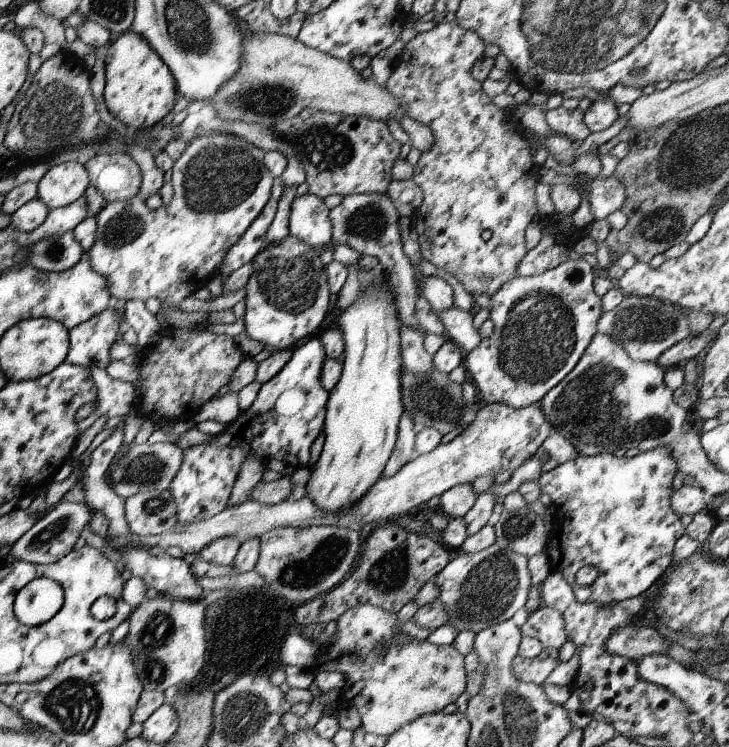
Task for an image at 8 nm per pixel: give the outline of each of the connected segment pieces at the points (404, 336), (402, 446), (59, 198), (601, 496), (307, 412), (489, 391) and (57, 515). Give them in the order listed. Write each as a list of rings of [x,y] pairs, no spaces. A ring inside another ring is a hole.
[[[399,326],[399,350],[401,350],[401,364],[405,372],[413,374],[425,374],[433,368],[433,356],[429,356],[423,350],[423,336],[409,328],[409,326]]]
[[[407,412],[401,414],[401,420],[399,420],[399,426],[397,426],[397,440],[395,440],[395,446],[393,446],[393,452],[381,472],[383,478],[389,478],[393,476],[403,464],[407,464],[409,460],[413,460],[413,444],[415,444],[415,426],[413,426],[413,420]]]
[[[63,162],[57,164],[53,168],[49,168],[43,178],[37,184],[37,200],[43,202],[47,206],[47,210],[55,210],[55,208],[65,208],[71,202],[75,202],[77,198],[85,196],[85,188],[89,186],[89,176],[85,166],[81,166],[79,162]]]
[[[653,448],[647,452],[639,452],[633,458],[615,458],[613,454],[597,454],[575,458],[559,464],[557,468],[541,474],[537,480],[541,494],[547,494],[551,500],[551,534],[549,542],[545,544],[545,554],[549,560],[551,574],[561,574],[567,586],[571,588],[575,602],[579,604],[611,604],[631,600],[669,572],[671,568],[671,554],[675,540],[685,534],[681,518],[671,510],[671,482],[675,478],[677,464],[675,458],[669,456],[669,448]],[[583,566],[597,568],[597,578],[589,586],[575,584],[575,574]]]
[[[307,338],[293,348],[293,356],[285,362],[279,374],[259,388],[253,404],[239,412],[237,418],[213,438],[213,442],[183,450],[181,466],[169,484],[169,494],[177,510],[175,526],[203,522],[225,510],[231,490],[235,488],[239,466],[247,454],[259,456],[263,462],[281,462],[293,470],[309,466],[311,444],[319,432],[323,432],[325,404],[329,400],[329,394],[321,388],[319,380],[325,358],[319,338]]]
[[[565,260],[539,276],[513,276],[489,298],[493,334],[481,338],[481,342],[463,356],[463,368],[471,376],[475,390],[479,390],[485,404],[505,404],[515,410],[527,408],[539,402],[575,368],[583,350],[597,332],[597,320],[601,318],[601,304],[593,292],[593,280],[593,268],[585,260]]]
[[[59,502],[55,508],[49,508],[45,512],[45,516],[37,524],[33,524],[11,546],[9,554],[21,562],[27,562],[27,564],[37,564],[37,566],[53,564],[73,550],[77,538],[81,538],[83,526],[87,526],[87,522],[91,522],[91,516],[93,516],[93,508],[89,508],[83,502]]]

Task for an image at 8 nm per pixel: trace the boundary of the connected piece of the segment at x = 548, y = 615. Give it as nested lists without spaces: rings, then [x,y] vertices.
[[[539,606],[535,612],[529,614],[527,622],[521,626],[521,636],[539,640],[543,650],[545,648],[559,650],[569,640],[569,636],[565,634],[563,614],[547,606]]]

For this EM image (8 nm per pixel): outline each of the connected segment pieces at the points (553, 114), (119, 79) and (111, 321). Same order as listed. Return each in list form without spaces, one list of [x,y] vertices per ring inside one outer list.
[[[555,108],[555,110],[545,110],[545,122],[547,128],[565,134],[565,138],[573,138],[575,146],[579,146],[591,132],[583,124],[583,112],[577,110],[565,110],[565,108]]]
[[[125,32],[109,42],[105,54],[103,104],[107,112],[125,128],[141,130],[157,124],[175,106],[177,94],[169,68],[157,58],[149,44],[135,32]]]
[[[113,304],[107,306],[97,316],[91,316],[87,322],[69,330],[69,352],[65,356],[67,364],[81,366],[85,370],[95,364],[97,368],[107,368],[111,358],[109,350],[115,342],[115,334],[121,328],[121,318],[115,314]]]

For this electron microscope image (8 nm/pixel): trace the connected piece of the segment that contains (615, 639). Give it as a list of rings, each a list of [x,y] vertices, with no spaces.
[[[623,626],[605,640],[603,648],[607,654],[615,654],[627,660],[639,660],[649,654],[667,654],[669,640],[665,640],[653,628]]]

